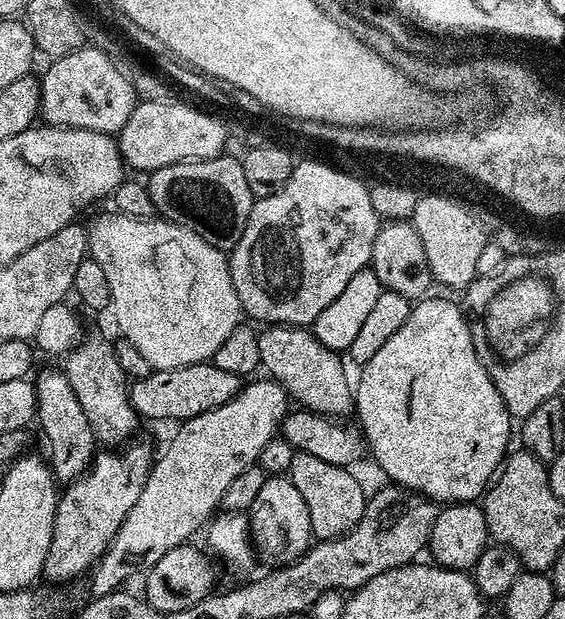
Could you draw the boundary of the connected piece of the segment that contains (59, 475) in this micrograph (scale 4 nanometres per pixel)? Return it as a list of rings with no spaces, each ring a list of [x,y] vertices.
[[[64,368],[45,369],[38,377],[35,377],[37,387],[37,416],[36,420],[41,421],[41,429],[49,436],[49,449],[53,452],[51,456],[51,468],[54,478],[58,482],[68,483],[77,480],[86,469],[89,468],[90,461],[95,456],[95,438],[91,431],[91,423],[87,423],[87,415],[83,415],[83,407],[79,407],[79,399],[75,395],[74,388],[71,387],[69,377]]]

